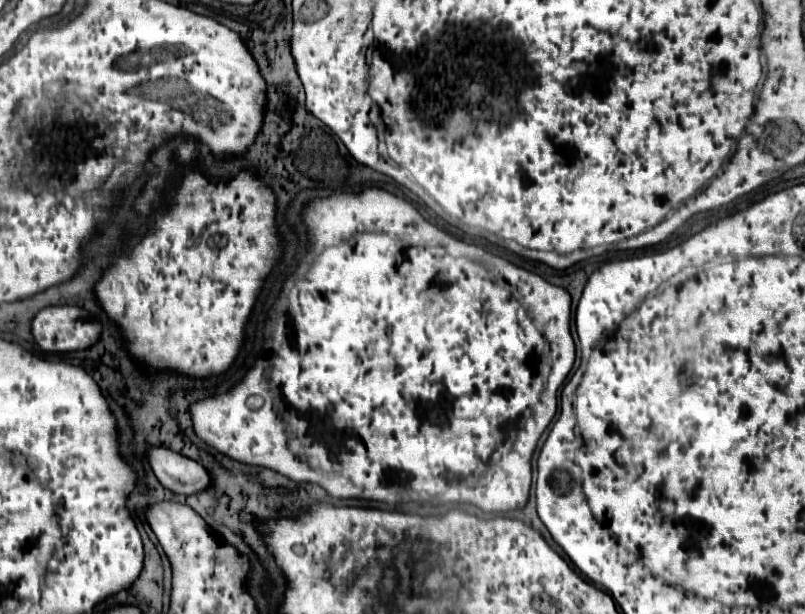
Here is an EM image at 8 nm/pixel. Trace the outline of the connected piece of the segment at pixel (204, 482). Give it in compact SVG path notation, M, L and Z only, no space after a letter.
M158 447L148 453L148 459L158 481L172 493L194 495L212 485L210 473L200 463L180 453Z

